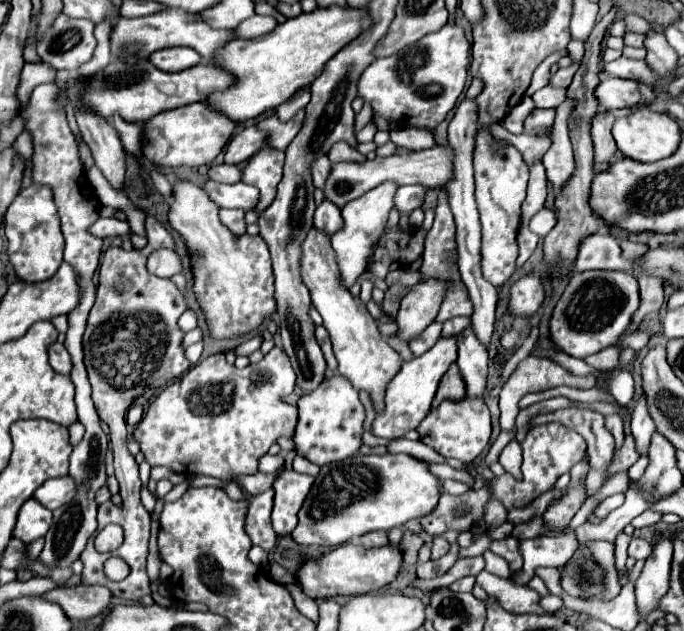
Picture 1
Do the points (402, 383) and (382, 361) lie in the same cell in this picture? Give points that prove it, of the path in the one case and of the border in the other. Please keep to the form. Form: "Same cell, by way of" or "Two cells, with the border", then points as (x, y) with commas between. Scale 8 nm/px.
Two cells, with the border (377, 415), (384, 413), (384, 397), (387, 386), (399, 373), (404, 362)

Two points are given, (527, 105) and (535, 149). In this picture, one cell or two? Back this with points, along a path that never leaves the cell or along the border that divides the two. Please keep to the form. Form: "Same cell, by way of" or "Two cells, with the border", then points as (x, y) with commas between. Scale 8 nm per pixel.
Two cells, with the border (502, 124), (509, 132), (512, 132), (513, 134), (521, 135), (525, 133)

